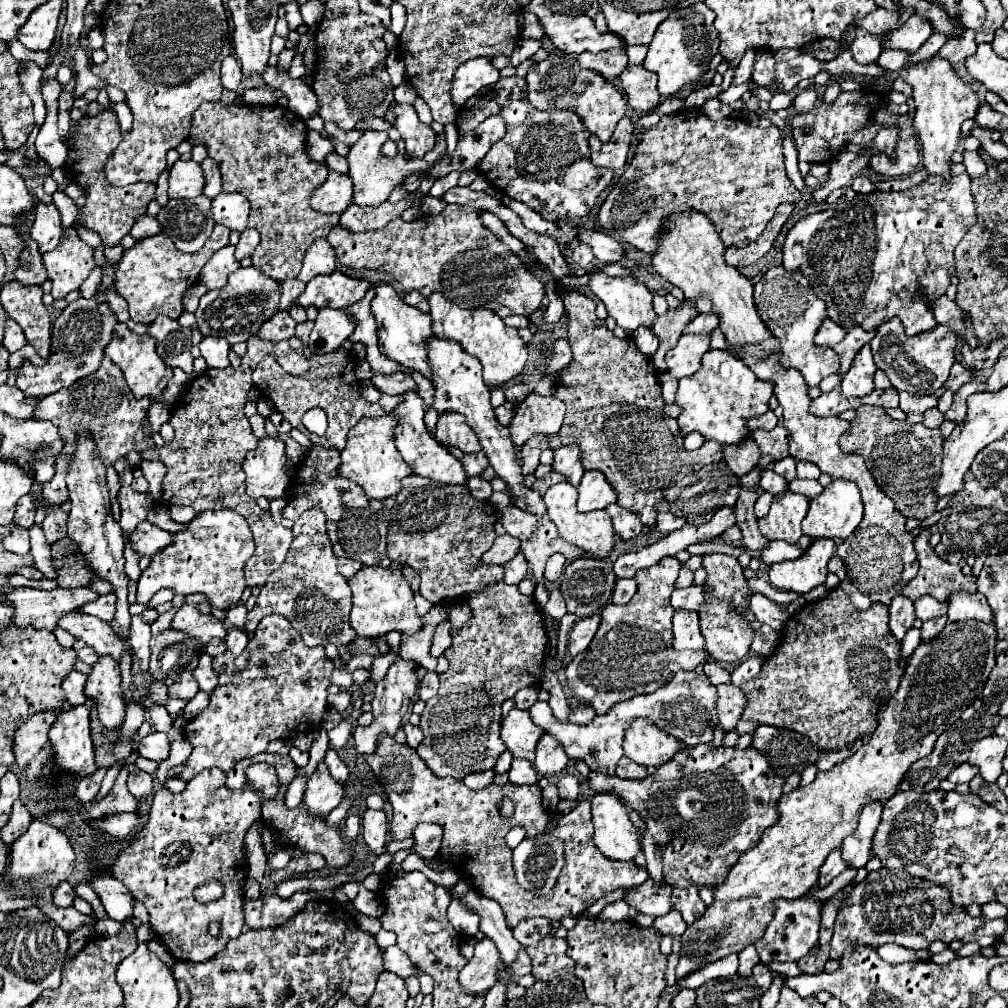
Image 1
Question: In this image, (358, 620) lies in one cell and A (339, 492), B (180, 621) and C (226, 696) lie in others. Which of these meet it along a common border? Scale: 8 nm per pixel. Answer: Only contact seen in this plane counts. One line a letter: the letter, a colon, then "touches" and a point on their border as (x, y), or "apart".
A: touches (376, 566)
B: apart
C: apart

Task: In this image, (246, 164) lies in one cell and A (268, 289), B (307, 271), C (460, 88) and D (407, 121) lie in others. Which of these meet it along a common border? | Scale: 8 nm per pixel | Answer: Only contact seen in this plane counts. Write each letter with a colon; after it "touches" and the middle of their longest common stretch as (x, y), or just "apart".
A: touches (265, 273)
B: touches (306, 250)
C: apart
D: apart

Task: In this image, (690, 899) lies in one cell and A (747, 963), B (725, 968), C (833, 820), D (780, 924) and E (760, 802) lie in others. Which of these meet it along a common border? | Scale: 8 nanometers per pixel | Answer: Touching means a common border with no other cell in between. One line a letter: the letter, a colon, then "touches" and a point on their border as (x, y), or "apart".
A: apart
B: apart
C: touches (698, 918)
D: apart
E: touches (687, 886)

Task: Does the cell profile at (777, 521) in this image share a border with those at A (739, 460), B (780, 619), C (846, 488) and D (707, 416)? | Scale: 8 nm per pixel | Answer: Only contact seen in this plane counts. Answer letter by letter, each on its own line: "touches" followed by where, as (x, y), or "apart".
A: apart
B: apart
C: touches (804, 517)
D: apart

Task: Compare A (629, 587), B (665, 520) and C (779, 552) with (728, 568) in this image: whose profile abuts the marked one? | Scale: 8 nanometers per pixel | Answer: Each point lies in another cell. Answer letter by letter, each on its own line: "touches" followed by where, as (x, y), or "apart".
A: apart
B: apart
C: apart

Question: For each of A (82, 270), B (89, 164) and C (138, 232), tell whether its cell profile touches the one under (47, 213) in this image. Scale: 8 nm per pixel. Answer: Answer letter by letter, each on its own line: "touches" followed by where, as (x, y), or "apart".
A: touches (57, 245)
B: apart
C: apart

